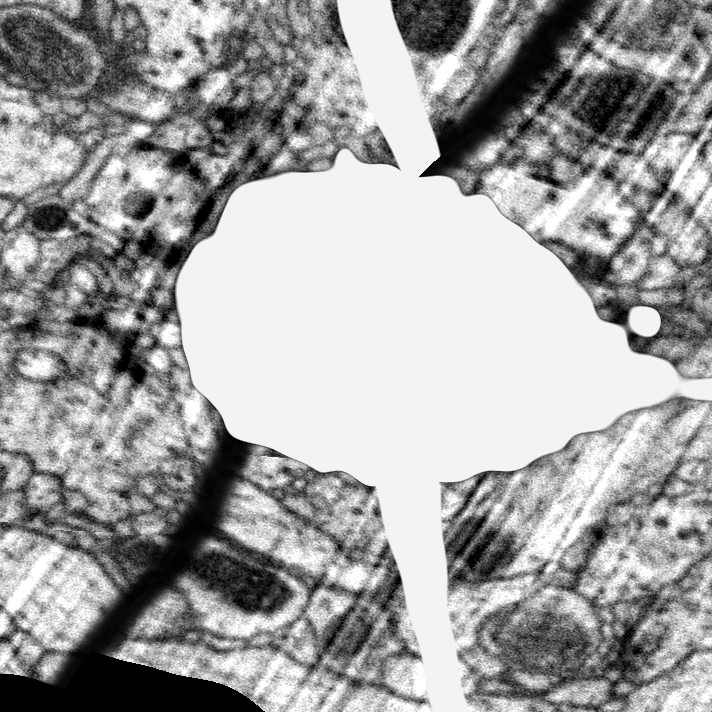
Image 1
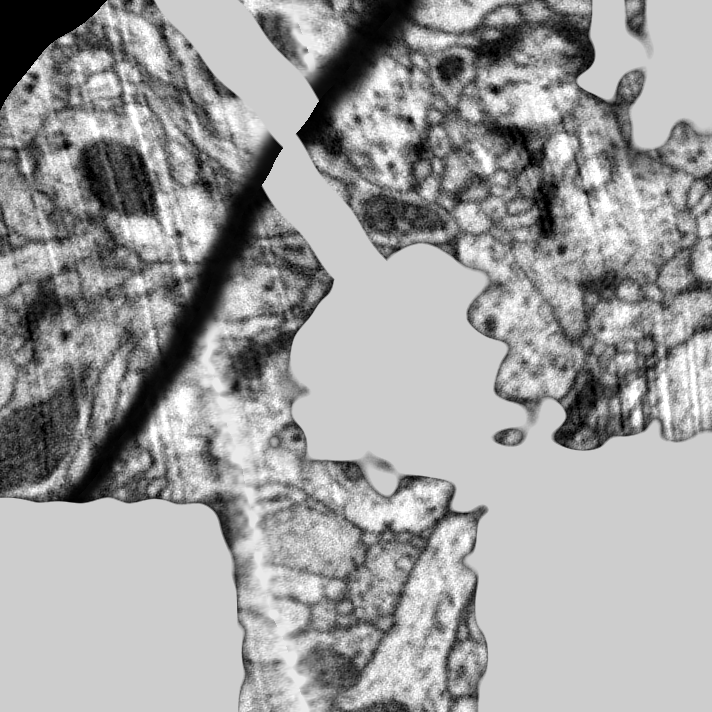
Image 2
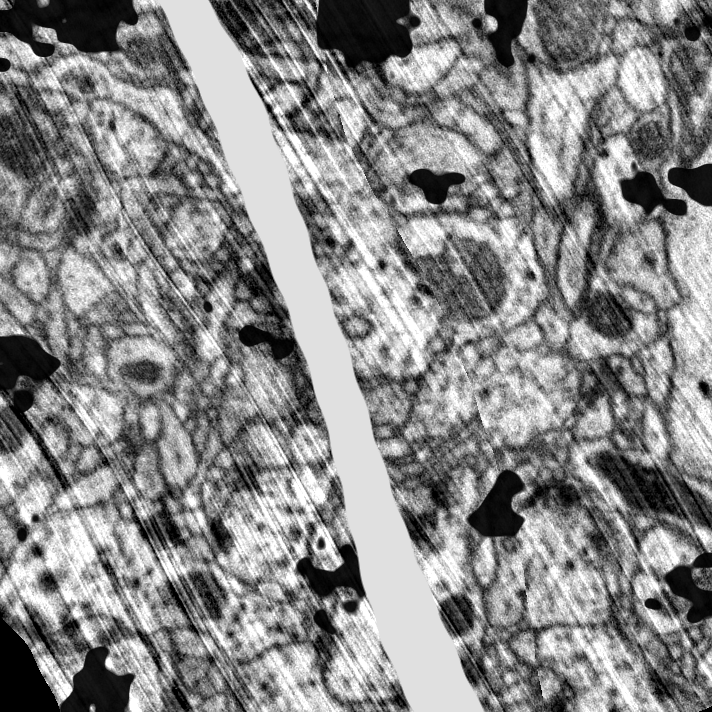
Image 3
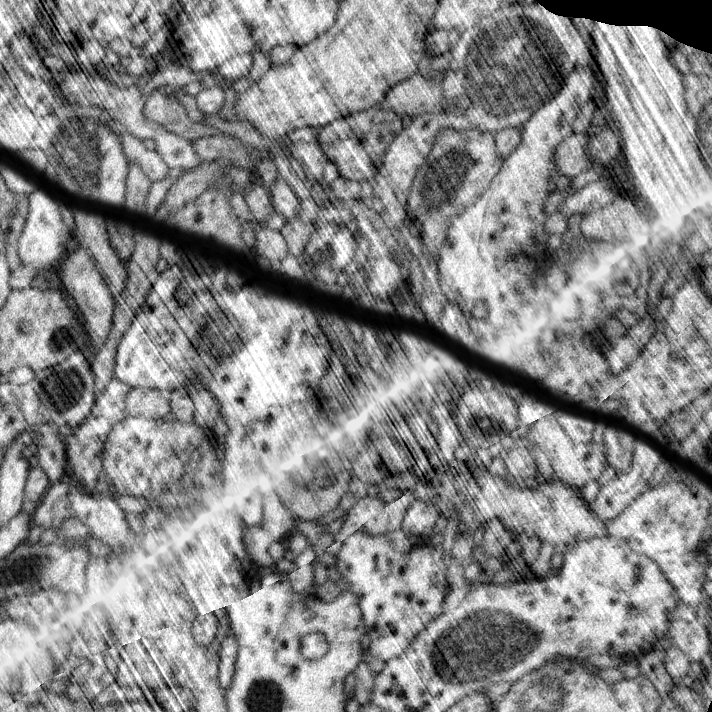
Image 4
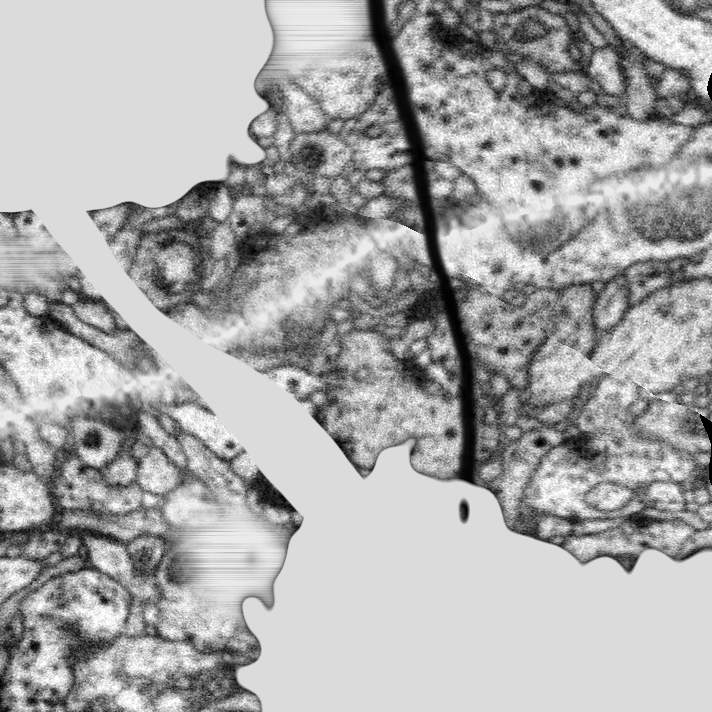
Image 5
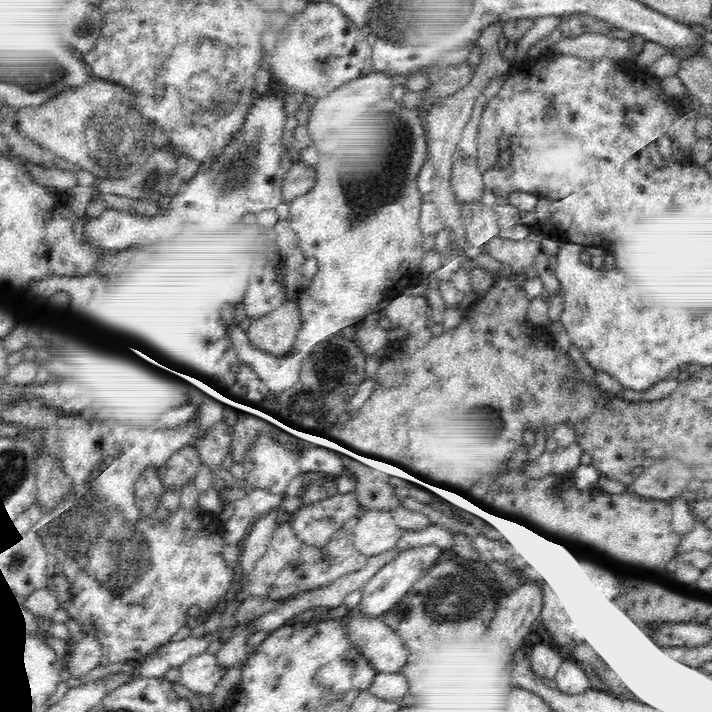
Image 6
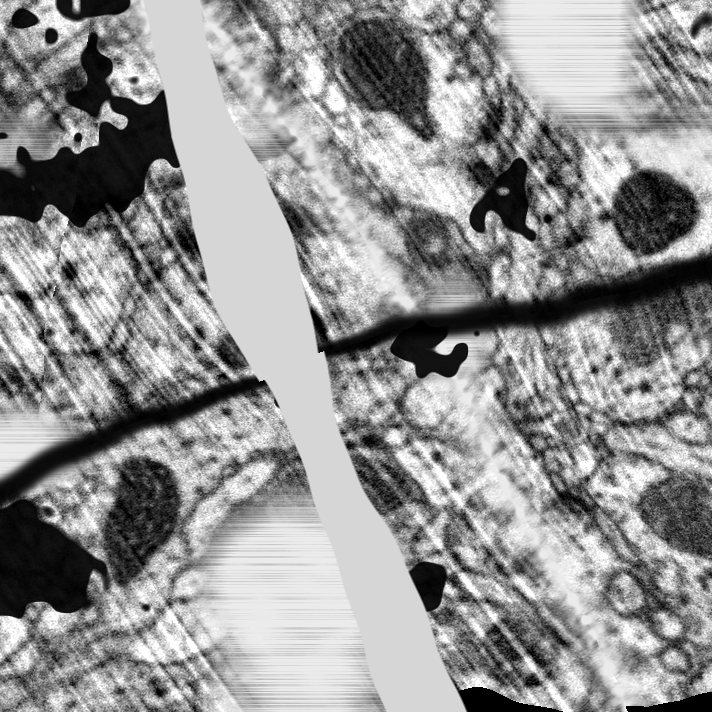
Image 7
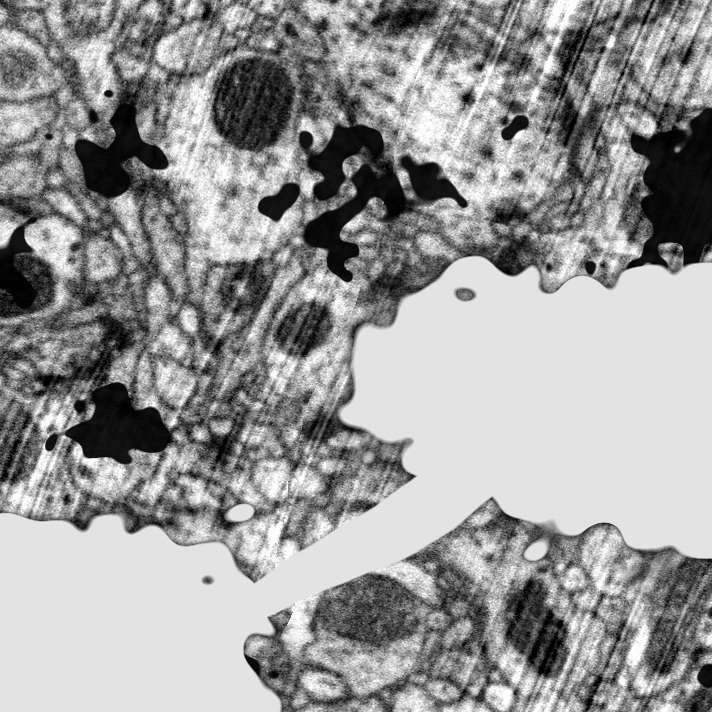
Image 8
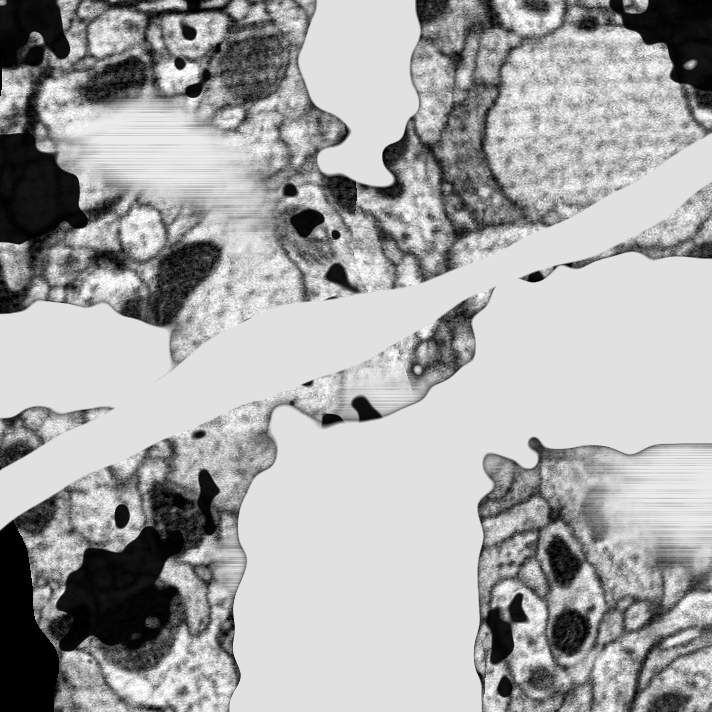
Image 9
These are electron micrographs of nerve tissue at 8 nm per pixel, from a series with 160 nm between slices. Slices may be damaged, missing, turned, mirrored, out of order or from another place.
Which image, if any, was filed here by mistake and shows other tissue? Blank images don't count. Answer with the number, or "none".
9

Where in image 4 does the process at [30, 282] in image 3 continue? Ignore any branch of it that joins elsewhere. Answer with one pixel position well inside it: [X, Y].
[497, 252]

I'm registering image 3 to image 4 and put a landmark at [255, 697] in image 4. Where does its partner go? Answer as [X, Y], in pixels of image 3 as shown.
[462, 612]

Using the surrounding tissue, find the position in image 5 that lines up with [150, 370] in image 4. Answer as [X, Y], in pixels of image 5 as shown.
[186, 484]

